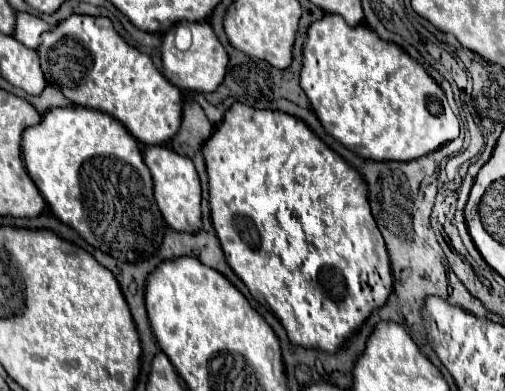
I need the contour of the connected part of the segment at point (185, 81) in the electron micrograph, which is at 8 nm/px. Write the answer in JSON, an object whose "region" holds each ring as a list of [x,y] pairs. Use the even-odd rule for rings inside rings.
{"region":[[[207,21],[189,24],[187,22],[180,22],[176,25],[175,29],[167,31],[165,37],[163,37],[161,61],[163,61],[165,77],[175,87],[191,89],[191,91],[201,91],[201,93],[211,93],[223,81],[223,73],[225,73],[225,67],[227,67],[227,51],[219,43],[219,39],[215,37],[215,33],[213,33],[213,29],[211,29],[211,25]],[[191,33],[193,33],[193,45],[191,45]],[[173,39],[175,39],[175,43],[173,43]],[[179,49],[187,51],[179,51]]]}

